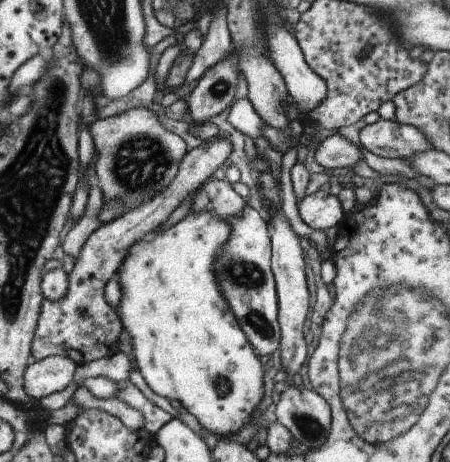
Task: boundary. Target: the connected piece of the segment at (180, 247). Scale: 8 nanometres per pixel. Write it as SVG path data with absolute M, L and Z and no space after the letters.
M200 212L199 214L188 214L184 216L176 225L164 228L152 239L151 241L137 241L133 243L123 259L121 266L117 269L119 284L121 287L121 298L116 309L116 313L119 315L122 330L124 330L131 339L131 351L136 360L136 370L139 371L141 377L143 377L146 385L154 393L166 397L166 399L177 399L181 406L206 429L216 433L220 439L222 437L232 438L242 426L246 426L251 421L251 417L254 417L254 413L257 413L256 405L260 403L262 399L262 373L264 372L264 365L258 359L253 347L248 343L244 332L240 329L239 323L232 315L226 301L220 297L221 293L218 291L215 283L215 277L212 271L212 262L215 255L219 250L219 247L227 242L229 236L229 224L222 218L218 218L208 212Z

